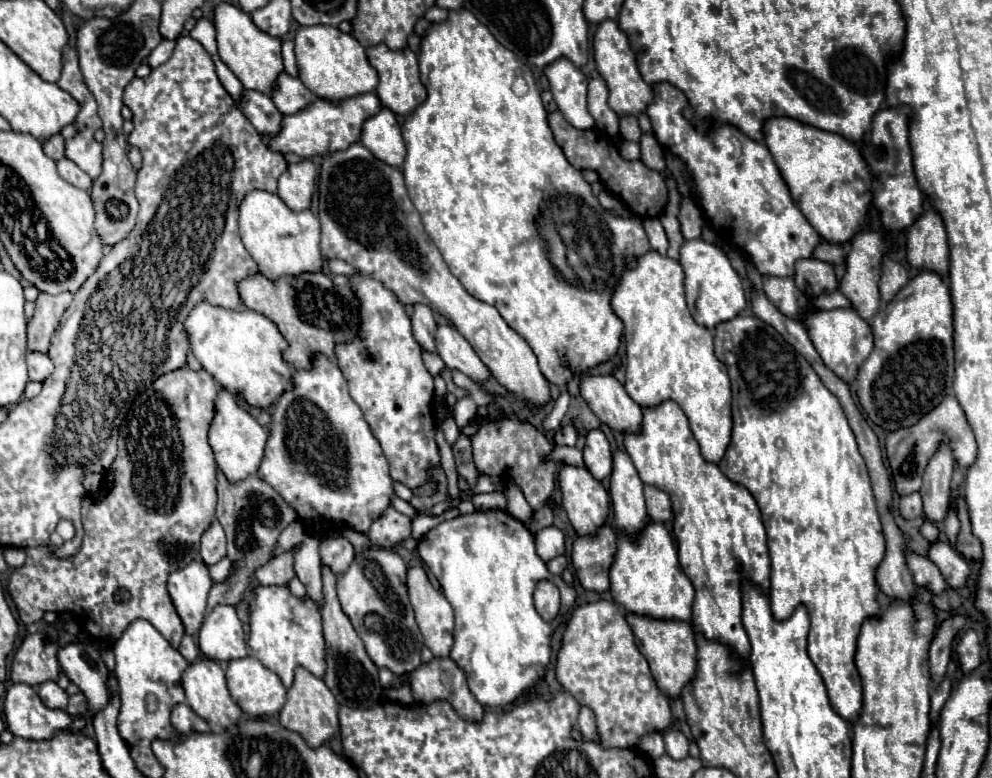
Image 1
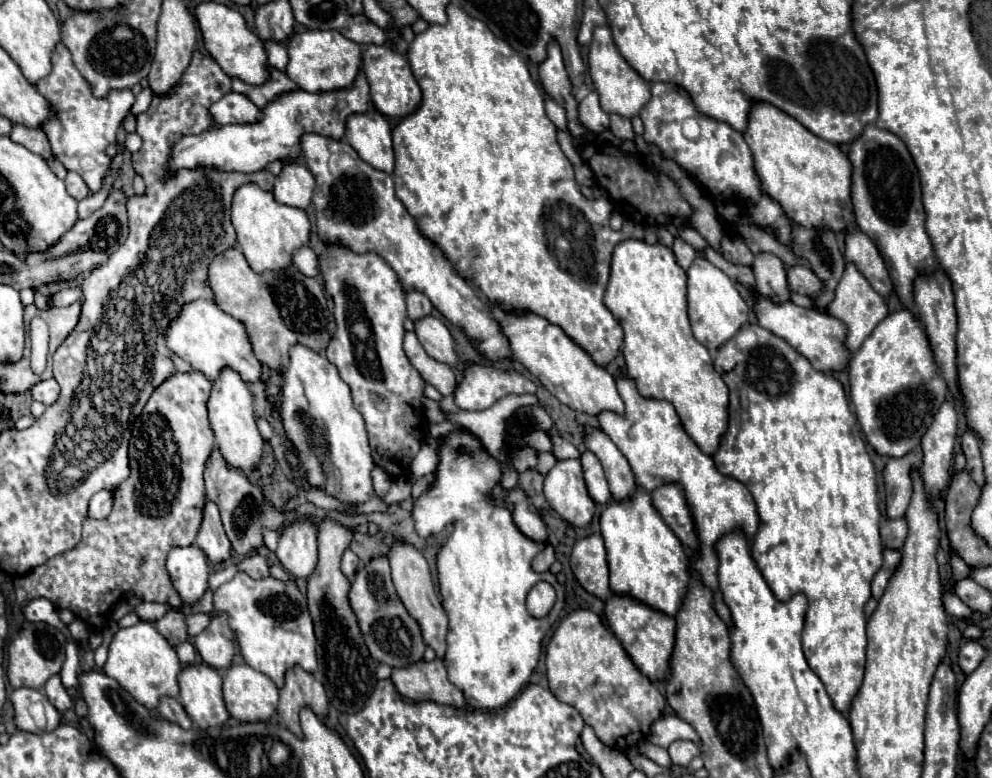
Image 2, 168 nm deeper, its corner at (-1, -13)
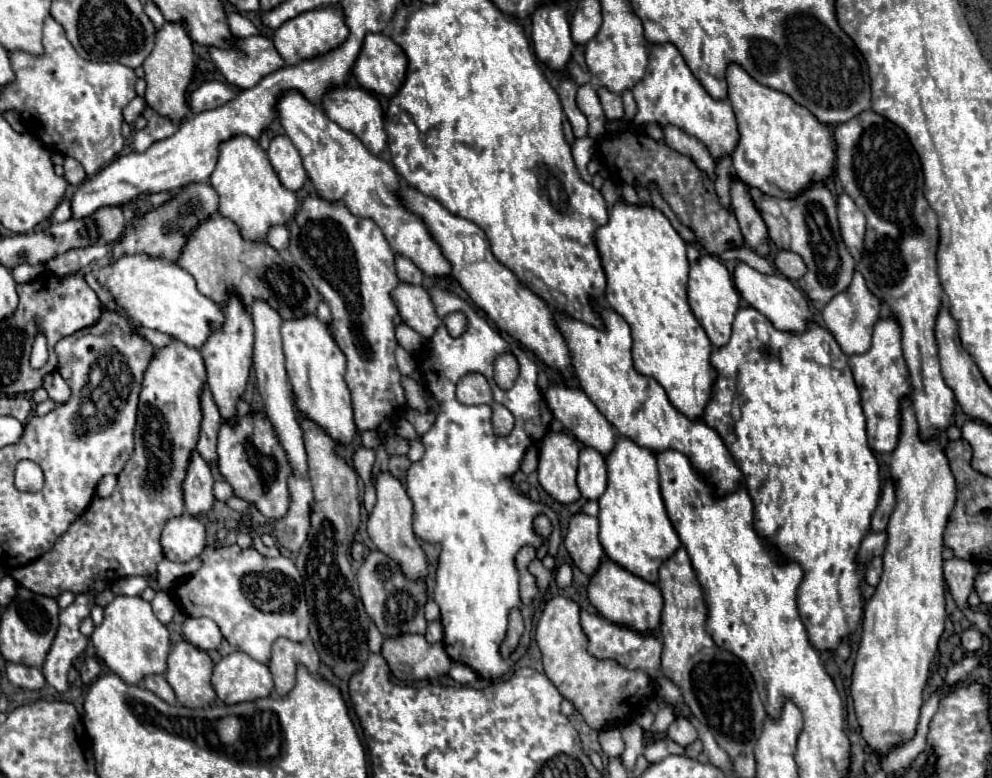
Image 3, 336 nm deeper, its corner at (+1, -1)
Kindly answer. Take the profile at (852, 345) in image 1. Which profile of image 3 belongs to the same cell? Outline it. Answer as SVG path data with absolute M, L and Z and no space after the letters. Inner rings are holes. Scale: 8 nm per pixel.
M739 263L733 273L733 281L735 281L737 291L741 291L741 297L751 307L757 307L757 311L761 311L773 323L773 327L777 327L779 331L805 331L805 323L809 323L809 319L813 319L805 293L801 289L797 289L783 275L761 275L753 267Z

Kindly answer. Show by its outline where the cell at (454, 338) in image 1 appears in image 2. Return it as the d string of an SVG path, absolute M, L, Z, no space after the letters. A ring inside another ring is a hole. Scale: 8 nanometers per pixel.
M425 315L425 317L417 319L415 335L417 335L419 343L423 345L423 349L427 351L427 355L431 355L433 359L443 361L451 367L455 367L459 363L453 337L441 319L437 319L433 315Z

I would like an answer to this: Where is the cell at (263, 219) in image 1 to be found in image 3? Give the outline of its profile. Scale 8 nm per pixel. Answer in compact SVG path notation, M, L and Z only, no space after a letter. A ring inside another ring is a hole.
M233 137L221 143L221 155L209 183L219 193L219 213L237 223L243 239L249 241L263 241L269 227L287 225L299 209L295 193L279 183L267 153L251 137Z

